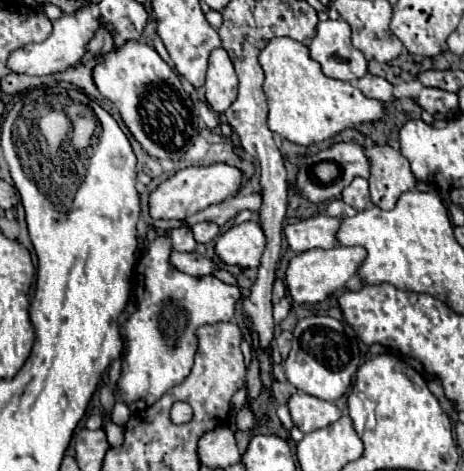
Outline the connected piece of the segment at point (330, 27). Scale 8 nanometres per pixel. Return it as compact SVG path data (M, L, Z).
M343 19L319 21L309 53L331 79L355 83L367 73L367 59L351 45L351 27Z

